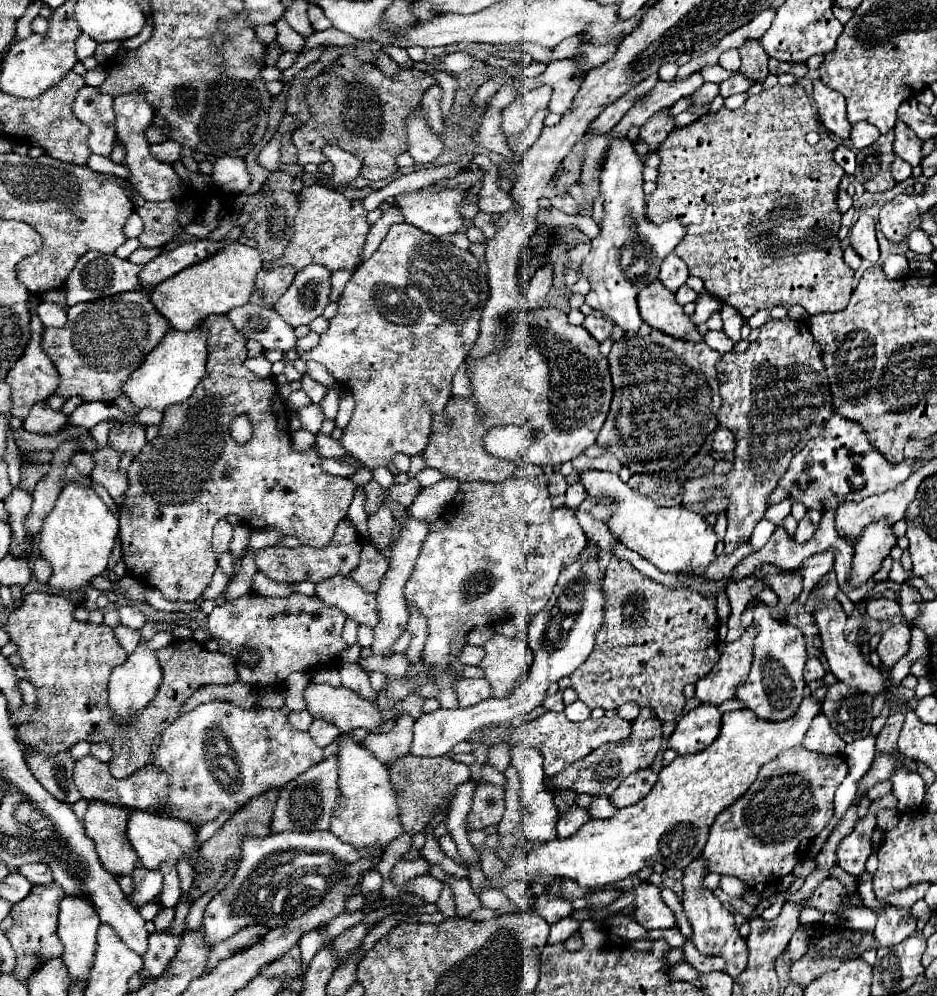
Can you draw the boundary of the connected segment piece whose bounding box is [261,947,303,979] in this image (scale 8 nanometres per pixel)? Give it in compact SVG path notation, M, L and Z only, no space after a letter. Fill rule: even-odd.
M293 947L285 957L277 959L275 963L267 965L261 971L267 979L275 979L275 977L291 977L291 979L299 979L303 973L303 963L301 963L301 953L299 947Z

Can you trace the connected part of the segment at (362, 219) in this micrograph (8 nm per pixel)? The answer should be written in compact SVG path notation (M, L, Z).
M311 185L303 189L303 203L295 215L295 237L285 249L283 257L273 263L265 263L265 269L279 265L295 265L297 271L309 263L319 263L337 271L341 267L355 269L359 265L359 255L363 251L363 241L371 225L367 223L367 211L361 199L349 199L337 191L323 185Z

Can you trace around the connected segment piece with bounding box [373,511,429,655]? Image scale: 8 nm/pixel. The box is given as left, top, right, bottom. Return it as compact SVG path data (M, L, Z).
M409 511L405 515L405 521L401 525L399 537L391 549L389 555L389 569L381 579L381 585L377 589L377 613L379 613L379 625L373 629L375 631L375 643L373 643L373 653L375 655L391 655L391 645L403 635L403 631L407 631L407 623L409 623L409 609L403 597L403 585L409 579L413 567L415 567L415 559L419 555L421 543L425 541L429 533L429 523L415 519Z

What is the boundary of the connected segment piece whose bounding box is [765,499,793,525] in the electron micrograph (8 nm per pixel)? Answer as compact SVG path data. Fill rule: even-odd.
M783 499L781 503L769 507L767 513L765 513L765 519L769 519L769 521L775 523L775 525L779 525L779 523L791 513L791 503L793 503L791 499Z

